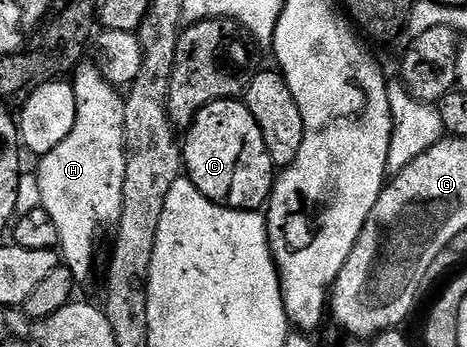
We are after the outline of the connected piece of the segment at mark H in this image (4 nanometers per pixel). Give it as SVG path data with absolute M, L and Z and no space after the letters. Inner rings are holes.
M83 66L75 71L76 78L72 82L76 97L74 128L70 136L43 155L36 166L36 186L40 189L43 213L56 229L63 265L65 262L69 266L65 267L77 279L91 272L92 261L96 258L96 241L107 230L109 233L122 216L122 186L127 162L122 137L123 109L108 110L106 103L96 102L96 70Z

